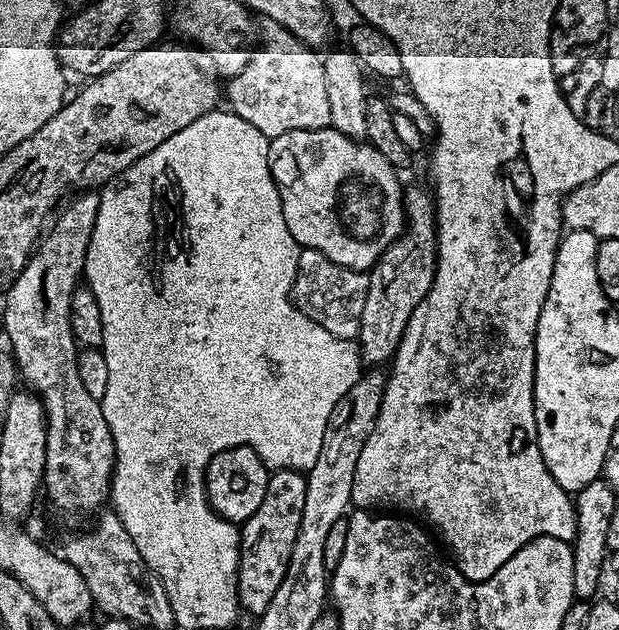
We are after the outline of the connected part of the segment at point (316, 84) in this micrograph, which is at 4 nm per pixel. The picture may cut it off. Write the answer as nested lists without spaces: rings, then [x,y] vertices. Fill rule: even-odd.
[[[266,21],[261,24],[260,46],[251,54],[248,65],[244,65],[244,73],[240,73],[225,84],[224,95],[225,98],[226,95],[230,98],[229,110],[235,115],[244,117],[248,125],[256,125],[256,129],[260,129],[260,133],[264,133],[267,137],[292,133],[296,129],[311,131],[330,126],[328,92],[324,85],[324,69],[319,52],[301,43],[279,23]]]

